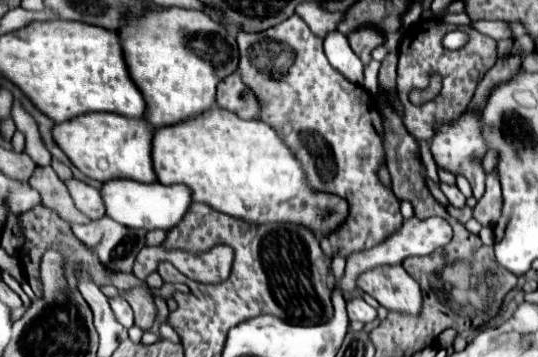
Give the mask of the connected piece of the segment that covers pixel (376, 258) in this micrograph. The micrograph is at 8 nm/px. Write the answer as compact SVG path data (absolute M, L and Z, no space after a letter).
M410 218L404 220L402 228L392 234L388 240L384 240L382 244L366 250L366 252L354 252L350 258L346 258L346 274L336 282L336 288L344 294L344 292L354 292L358 288L358 276L362 272L374 270L378 266L394 266L394 264L402 264L408 256L428 256L432 254L436 248L446 246L452 240L452 228L446 220L442 218L428 218L428 220L418 220L418 218Z

